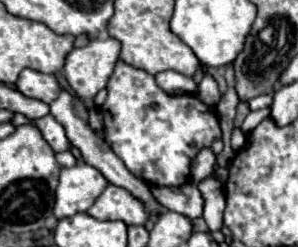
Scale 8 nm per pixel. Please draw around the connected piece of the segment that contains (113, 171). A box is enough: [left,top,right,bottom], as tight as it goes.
[50,90,162,216]

